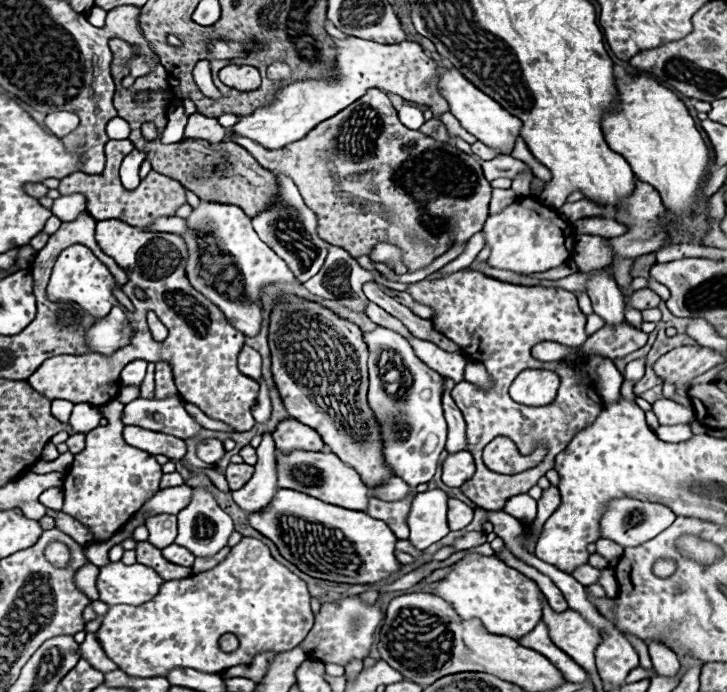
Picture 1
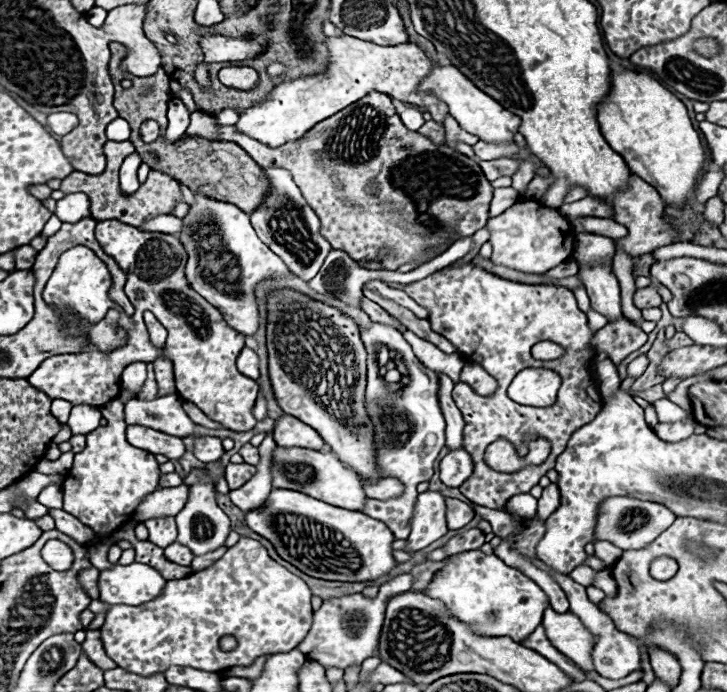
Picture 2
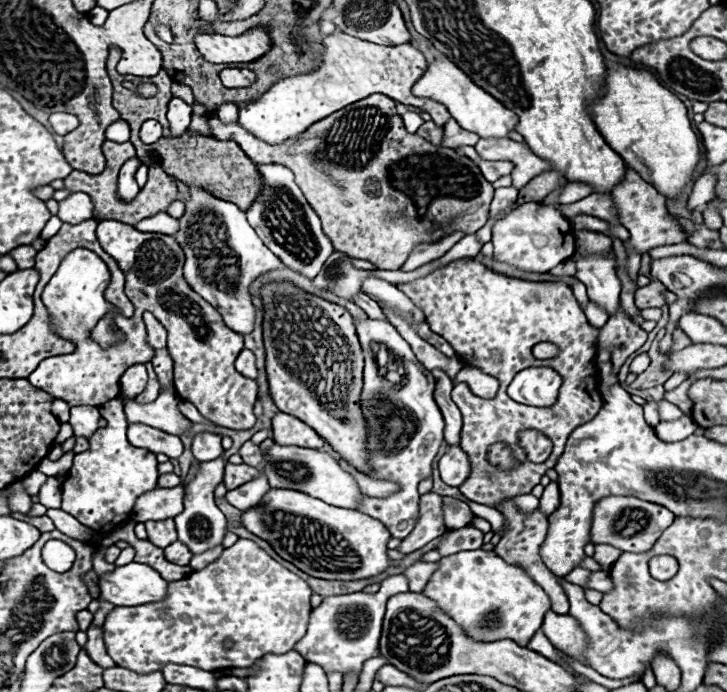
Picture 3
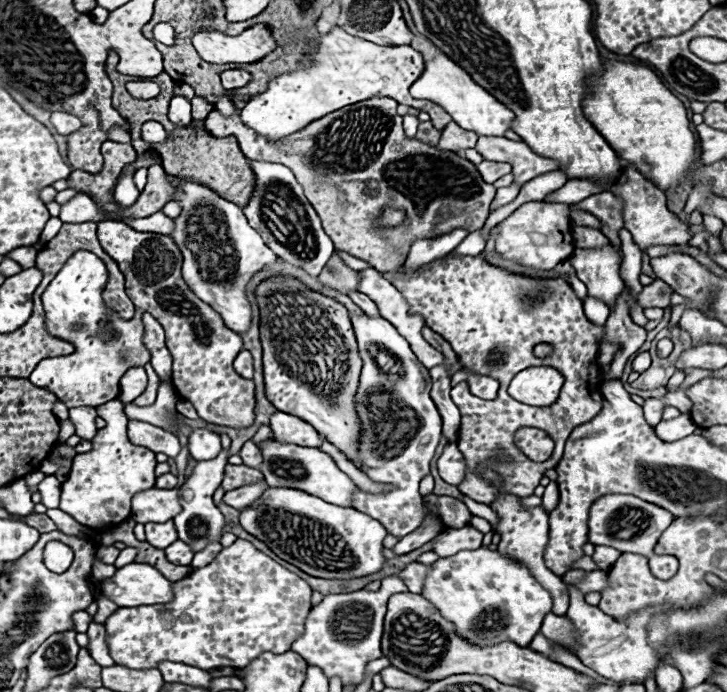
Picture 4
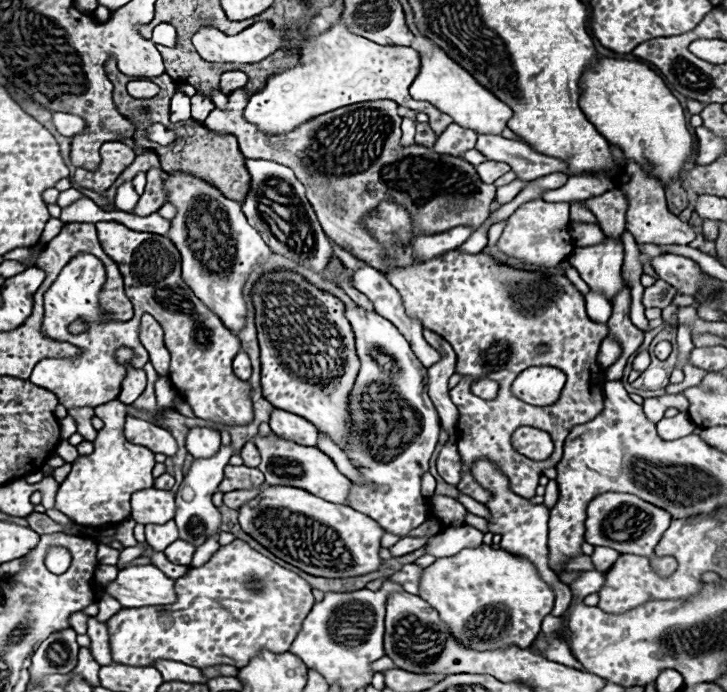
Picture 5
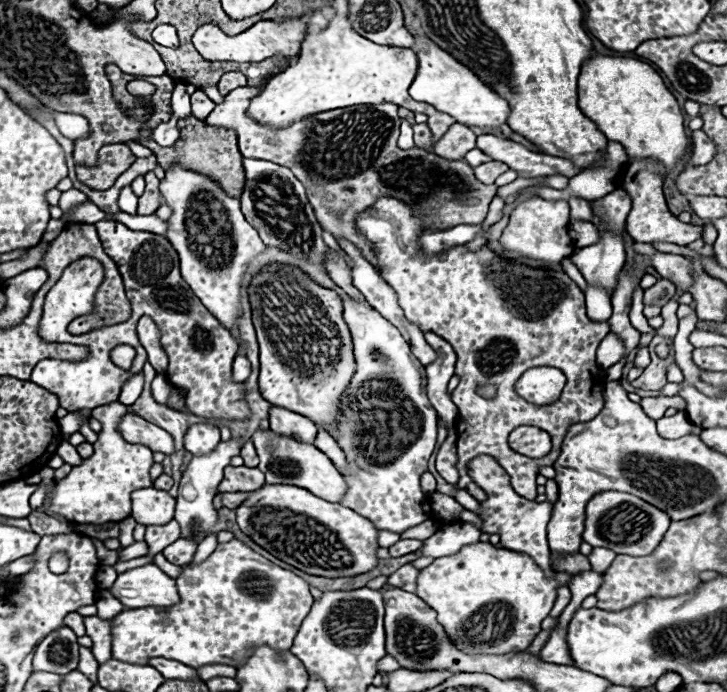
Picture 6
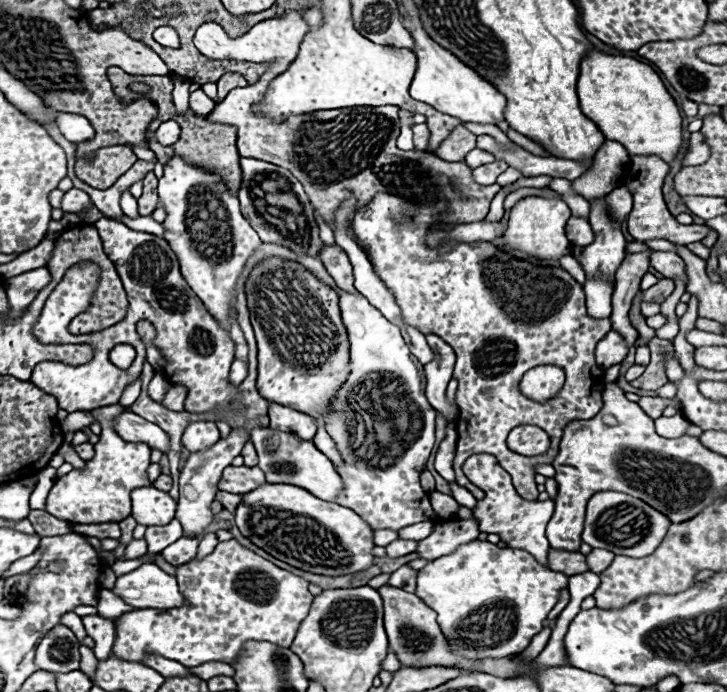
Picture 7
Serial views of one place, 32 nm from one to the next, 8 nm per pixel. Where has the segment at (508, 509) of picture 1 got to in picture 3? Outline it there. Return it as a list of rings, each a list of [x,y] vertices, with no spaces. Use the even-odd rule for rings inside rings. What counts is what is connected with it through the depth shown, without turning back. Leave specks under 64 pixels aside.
[[[524,494],[524,496],[516,496],[514,498],[514,506],[518,508],[518,512],[522,514],[532,514],[538,508],[538,498],[532,494]]]

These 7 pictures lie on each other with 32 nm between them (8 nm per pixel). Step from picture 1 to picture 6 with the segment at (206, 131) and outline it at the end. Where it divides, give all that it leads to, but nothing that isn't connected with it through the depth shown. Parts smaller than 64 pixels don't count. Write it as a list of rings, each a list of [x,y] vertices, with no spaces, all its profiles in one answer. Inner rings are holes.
[[[264,86],[238,87],[220,105],[214,104],[204,92],[196,90],[192,94],[192,116],[200,120],[207,116],[205,121],[211,126],[236,130],[238,146],[244,158],[264,158],[290,168],[306,186],[306,194],[322,228],[326,228],[336,240],[344,238],[352,242],[372,266],[378,268],[376,250],[374,244],[358,230],[356,218],[364,210],[372,208],[380,196],[400,198],[408,204],[416,216],[424,218],[422,228],[426,232],[484,222],[498,186],[478,182],[466,160],[440,158],[438,154],[416,146],[410,150],[398,148],[400,118],[396,114],[396,104],[384,102],[328,110],[294,122],[290,128],[270,130],[254,120],[250,122],[246,115],[250,101],[262,92],[262,88]]]

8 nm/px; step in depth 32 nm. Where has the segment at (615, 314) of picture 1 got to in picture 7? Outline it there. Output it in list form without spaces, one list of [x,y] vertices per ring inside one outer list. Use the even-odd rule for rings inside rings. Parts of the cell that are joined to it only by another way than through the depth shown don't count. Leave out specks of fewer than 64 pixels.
[[[602,198],[590,200],[590,224],[596,230],[596,240],[582,250],[580,260],[576,258],[576,262],[582,266],[588,278],[600,276],[608,284],[614,284],[616,270],[626,256],[626,240],[620,228],[608,218]]]

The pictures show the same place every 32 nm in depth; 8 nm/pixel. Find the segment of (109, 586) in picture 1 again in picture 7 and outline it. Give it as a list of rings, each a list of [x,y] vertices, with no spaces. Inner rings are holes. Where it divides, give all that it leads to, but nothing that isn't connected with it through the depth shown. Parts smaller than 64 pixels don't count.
[[[142,564],[140,568],[120,576],[112,590],[132,608],[176,608],[184,604],[176,578],[160,570],[156,564]]]

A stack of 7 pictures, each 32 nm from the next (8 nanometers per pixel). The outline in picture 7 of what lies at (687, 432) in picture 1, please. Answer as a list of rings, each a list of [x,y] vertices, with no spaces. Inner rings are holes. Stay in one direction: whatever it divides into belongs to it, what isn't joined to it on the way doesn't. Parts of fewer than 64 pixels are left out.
[[[678,412],[672,418],[662,416],[662,418],[656,420],[656,432],[660,436],[664,436],[664,438],[680,438],[680,436],[684,436],[688,426],[690,426],[690,422],[684,418],[682,412]]]

